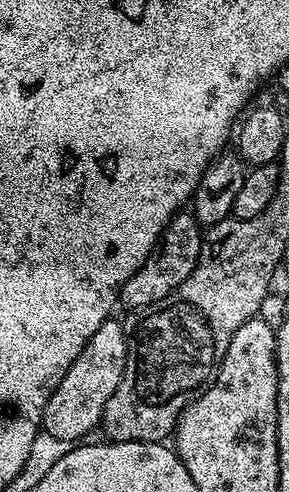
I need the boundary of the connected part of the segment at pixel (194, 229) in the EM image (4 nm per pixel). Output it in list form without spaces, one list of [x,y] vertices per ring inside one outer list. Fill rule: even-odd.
[[[191,212],[176,214],[167,225],[159,245],[145,260],[145,264],[141,264],[141,268],[137,268],[137,272],[129,276],[129,280],[119,291],[119,302],[124,306],[124,311],[134,312],[157,304],[165,300],[165,296],[172,294],[181,284],[185,284],[185,280],[189,280],[189,272],[193,272],[193,268],[199,263],[204,245],[205,238],[199,223],[195,221],[195,215]]]

